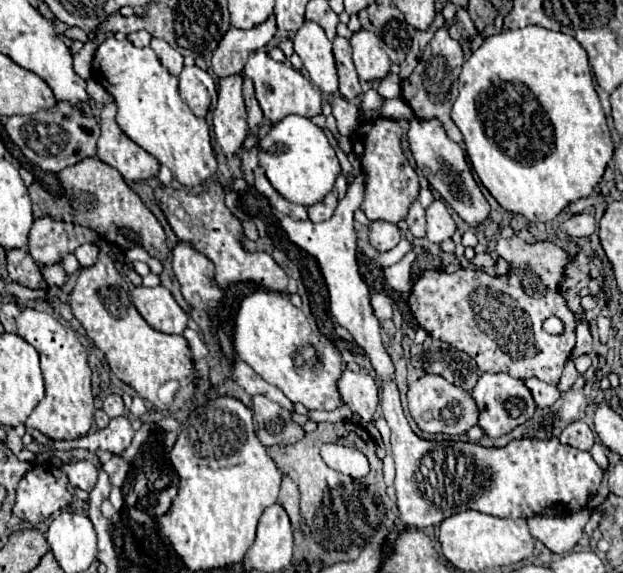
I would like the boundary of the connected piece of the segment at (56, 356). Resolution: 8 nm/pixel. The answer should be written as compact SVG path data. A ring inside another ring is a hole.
M22 308L20 318L16 318L16 324L18 324L18 336L22 336L28 344L32 344L40 354L40 368L42 368L44 386L46 386L46 396L34 408L34 412L28 416L26 428L36 428L36 430L40 430L44 436L48 436L52 440L74 440L74 438L86 436L90 426L92 426L92 416L94 416L94 396L92 396L92 388L90 388L90 374L92 372L88 368L84 348L78 342L74 330L68 328L68 326L62 326L50 314L38 312L34 308Z

